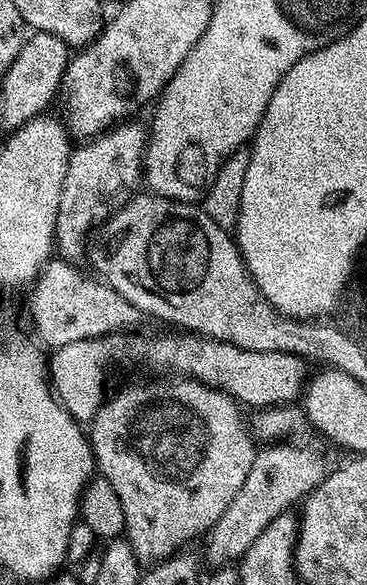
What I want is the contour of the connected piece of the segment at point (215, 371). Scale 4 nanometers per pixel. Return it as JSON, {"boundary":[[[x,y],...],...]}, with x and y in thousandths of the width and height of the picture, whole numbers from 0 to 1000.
{"boundary":[[[313,568],[283,571],[272,578],[196,581],[196,588],[155,593],[131,612],[131,651],[150,680],[215,725],[243,725],[256,720],[292,672],[289,638],[297,636],[300,624],[308,619],[387,617],[398,617],[409,632],[441,632],[431,636],[463,643],[531,646],[583,667],[608,667],[662,696],[744,697],[809,689],[826,679],[839,651],[839,621],[815,605],[687,602],[526,568],[474,569],[485,571],[354,578],[365,574],[343,568]]]}

